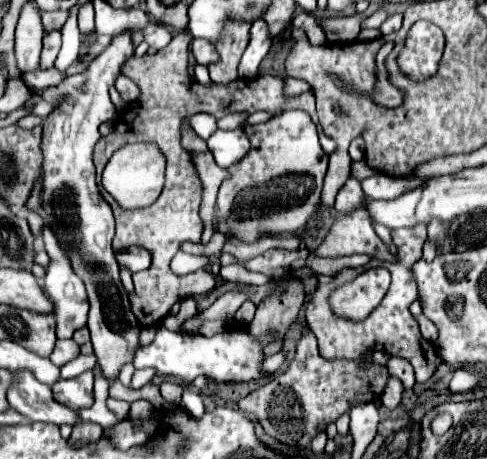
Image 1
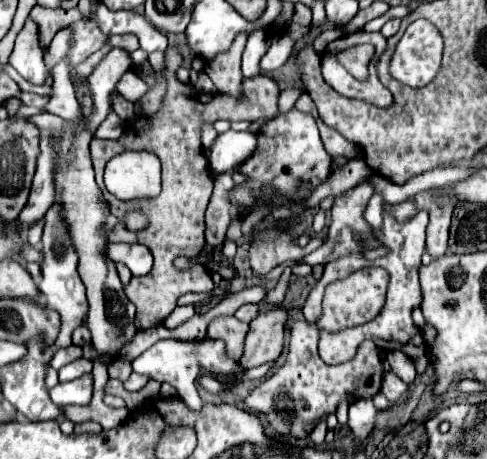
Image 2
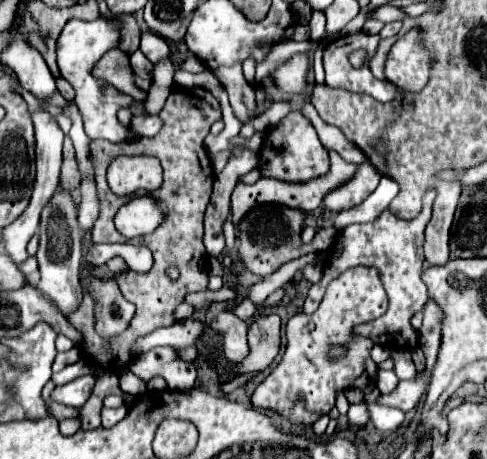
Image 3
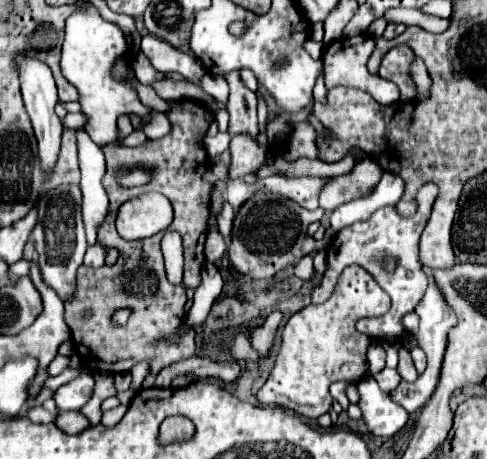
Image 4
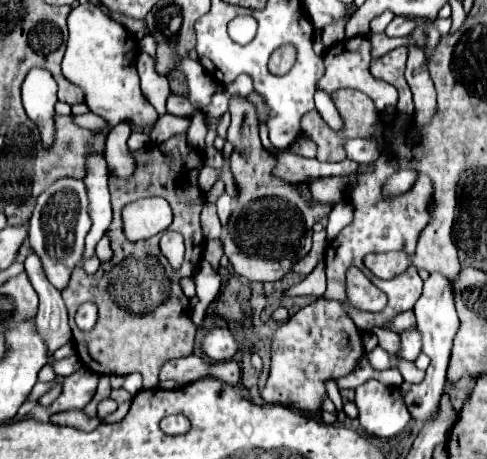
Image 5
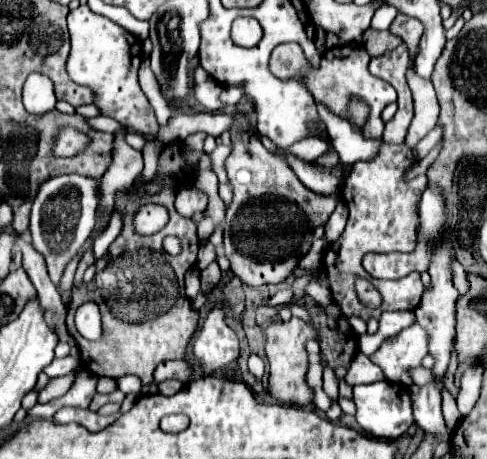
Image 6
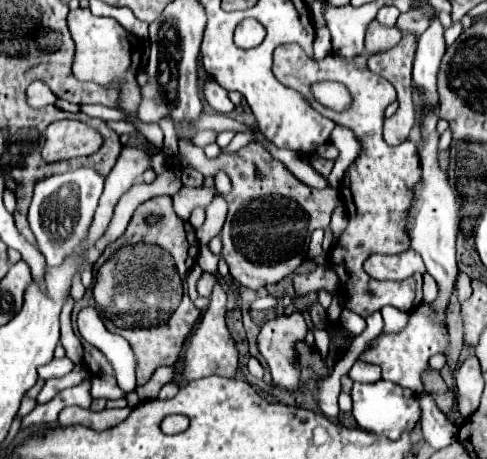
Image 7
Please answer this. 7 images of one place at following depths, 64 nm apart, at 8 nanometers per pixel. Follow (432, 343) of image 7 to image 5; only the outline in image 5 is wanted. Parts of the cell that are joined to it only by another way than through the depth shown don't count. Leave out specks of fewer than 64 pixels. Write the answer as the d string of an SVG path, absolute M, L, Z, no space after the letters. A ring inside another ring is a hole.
M412 328L400 334L400 348L394 354L398 360L408 360L408 362L416 362L416 358L422 352L422 340L420 340L420 330ZM374 348L370 354L366 354L366 358L370 360L370 364L376 368L376 370L388 370L388 368L392 368L392 364L390 364L390 360L392 360L392 356L384 350L384 348Z

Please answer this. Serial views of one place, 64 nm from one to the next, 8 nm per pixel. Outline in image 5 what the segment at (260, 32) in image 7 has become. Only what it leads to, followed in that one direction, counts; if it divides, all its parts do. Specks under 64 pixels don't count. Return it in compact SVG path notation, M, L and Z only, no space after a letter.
M238 16L228 24L228 34L238 44L248 44L252 38L256 38L256 20L252 16Z

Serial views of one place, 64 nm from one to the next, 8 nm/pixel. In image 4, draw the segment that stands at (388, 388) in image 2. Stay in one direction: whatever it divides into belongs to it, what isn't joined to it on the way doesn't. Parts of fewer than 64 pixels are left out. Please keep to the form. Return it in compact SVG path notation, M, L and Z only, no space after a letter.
M385 367L376 376L374 376L378 385L384 392L391 392L400 384L400 374L398 370Z

